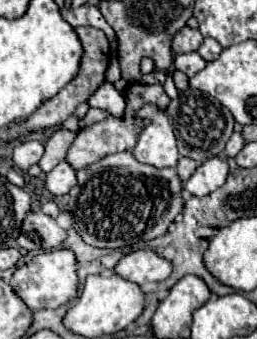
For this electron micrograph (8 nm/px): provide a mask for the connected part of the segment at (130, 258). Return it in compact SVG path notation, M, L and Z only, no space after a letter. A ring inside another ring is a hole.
M133 251L125 255L117 265L115 273L131 283L143 285L147 281L165 281L169 277L169 267L171 263L157 255L155 251Z

